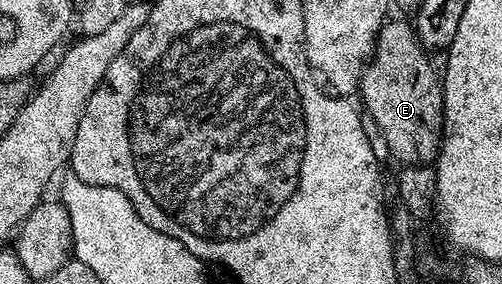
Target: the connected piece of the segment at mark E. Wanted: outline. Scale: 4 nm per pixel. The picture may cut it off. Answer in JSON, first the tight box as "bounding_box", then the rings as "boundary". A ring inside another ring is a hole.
{"bounding_box":[360,22,442,165],"boundary":[[[383,22],[360,84],[361,106],[375,118],[390,155],[402,165],[430,165],[442,147],[442,84],[413,26]]]}

